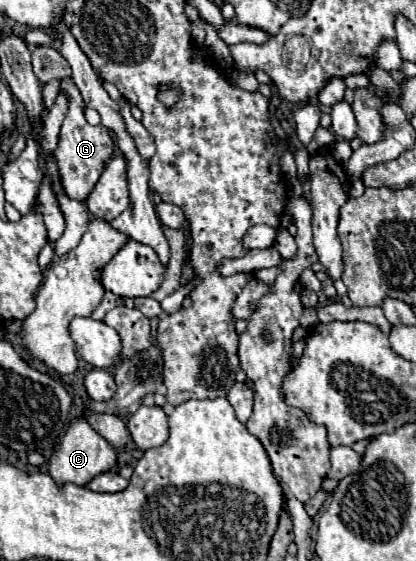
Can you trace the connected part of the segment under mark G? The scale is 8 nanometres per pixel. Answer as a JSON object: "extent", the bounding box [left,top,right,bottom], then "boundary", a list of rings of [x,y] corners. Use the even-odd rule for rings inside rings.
{"extent":[56,79,114,201],"boundary":[[[64,79],[62,81],[62,89],[68,93],[70,97],[70,105],[68,105],[68,113],[64,117],[62,123],[62,131],[60,131],[60,143],[56,147],[56,163],[60,167],[60,177],[62,177],[62,187],[64,193],[70,199],[76,201],[86,201],[86,197],[90,195],[92,187],[96,185],[98,177],[102,175],[112,151],[114,151],[114,143],[110,137],[110,131],[104,125],[96,125],[92,127],[86,119],[84,119],[84,101],[82,95],[78,91],[78,87],[74,85],[72,79]]]}

